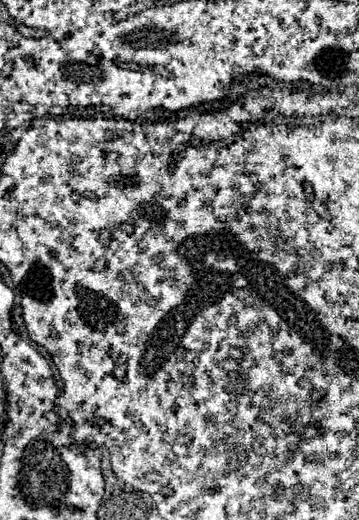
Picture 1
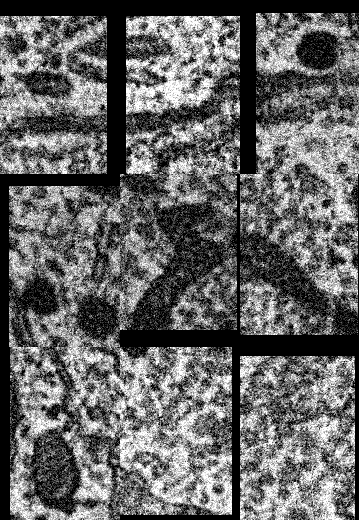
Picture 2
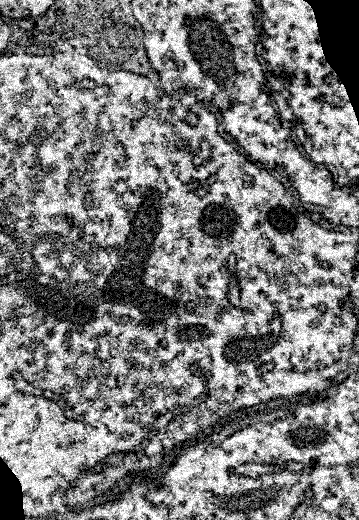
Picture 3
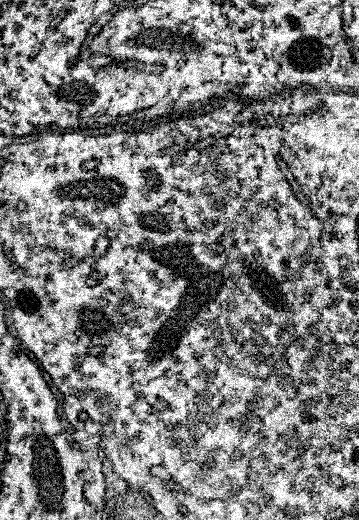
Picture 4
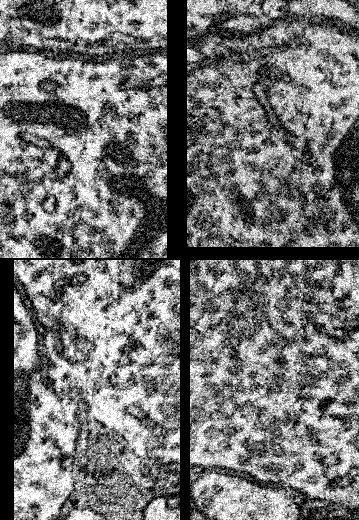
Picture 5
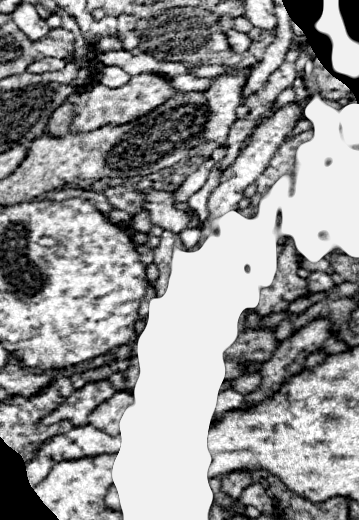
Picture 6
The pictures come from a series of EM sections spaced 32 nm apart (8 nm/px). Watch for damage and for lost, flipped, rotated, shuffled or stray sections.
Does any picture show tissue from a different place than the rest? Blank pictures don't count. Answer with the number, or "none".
6

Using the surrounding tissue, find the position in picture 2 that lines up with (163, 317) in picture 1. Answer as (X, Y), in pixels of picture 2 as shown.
(149, 290)

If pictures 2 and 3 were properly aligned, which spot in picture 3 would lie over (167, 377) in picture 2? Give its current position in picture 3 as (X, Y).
(108, 174)

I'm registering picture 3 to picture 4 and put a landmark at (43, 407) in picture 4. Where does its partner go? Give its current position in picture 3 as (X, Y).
(236, 117)

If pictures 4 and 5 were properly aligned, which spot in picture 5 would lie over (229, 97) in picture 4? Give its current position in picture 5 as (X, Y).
(210, 28)

